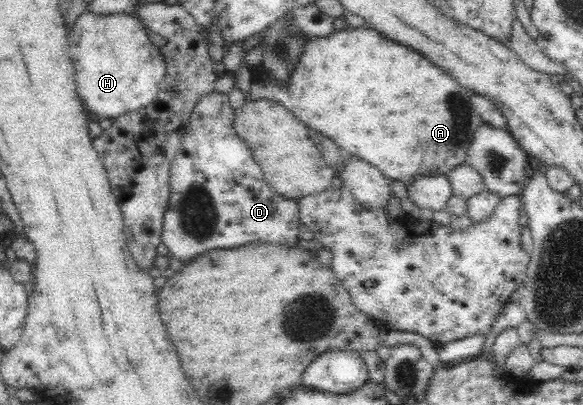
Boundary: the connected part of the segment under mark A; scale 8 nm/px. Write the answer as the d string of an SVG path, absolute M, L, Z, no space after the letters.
M366 26L309 38L291 79L280 85L277 81L268 76L252 83L249 97L245 99L267 99L283 105L308 129L333 139L351 157L364 159L389 181L401 181L405 186L422 176L447 175L461 163L465 164L473 135L484 122L472 107L473 90L461 86L411 47L386 39L379 31Z

